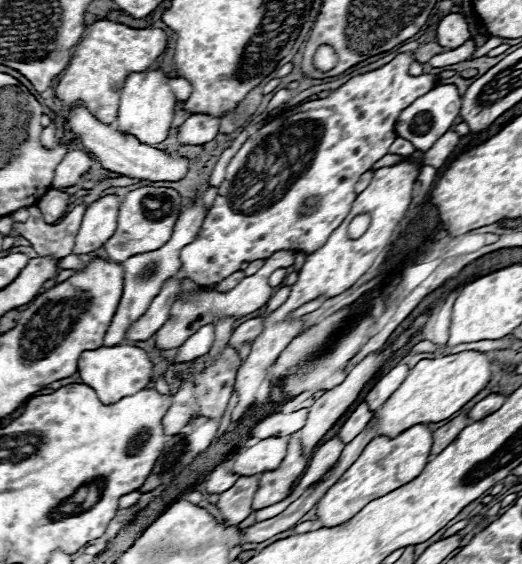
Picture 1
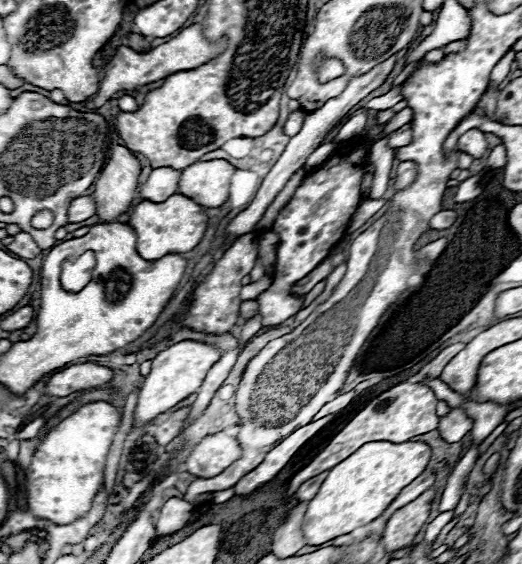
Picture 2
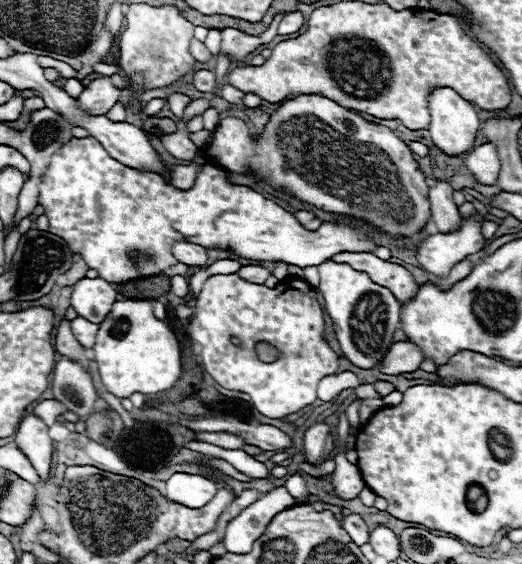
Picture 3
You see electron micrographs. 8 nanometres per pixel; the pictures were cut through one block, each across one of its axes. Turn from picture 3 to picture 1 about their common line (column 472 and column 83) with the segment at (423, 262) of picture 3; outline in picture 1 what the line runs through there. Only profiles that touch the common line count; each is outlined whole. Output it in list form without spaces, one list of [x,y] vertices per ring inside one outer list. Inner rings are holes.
[[[108,194],[86,208],[72,252],[88,254],[104,246],[104,240],[108,240],[108,236],[116,232],[116,216],[120,212],[120,200],[122,196]]]

